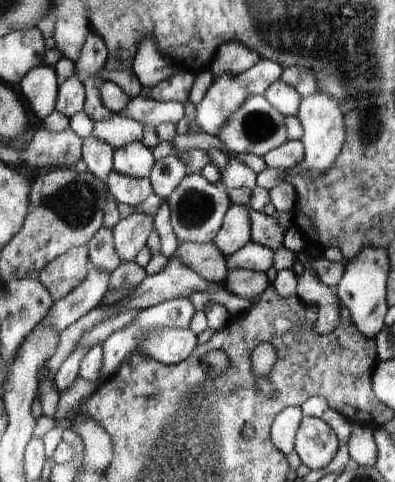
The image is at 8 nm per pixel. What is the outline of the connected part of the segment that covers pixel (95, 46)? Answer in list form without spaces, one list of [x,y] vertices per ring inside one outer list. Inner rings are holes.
[[[90,33],[86,39],[86,45],[82,49],[80,61],[77,62],[77,73],[98,75],[98,73],[107,71],[106,65],[109,57],[110,51],[104,37],[98,33]]]

